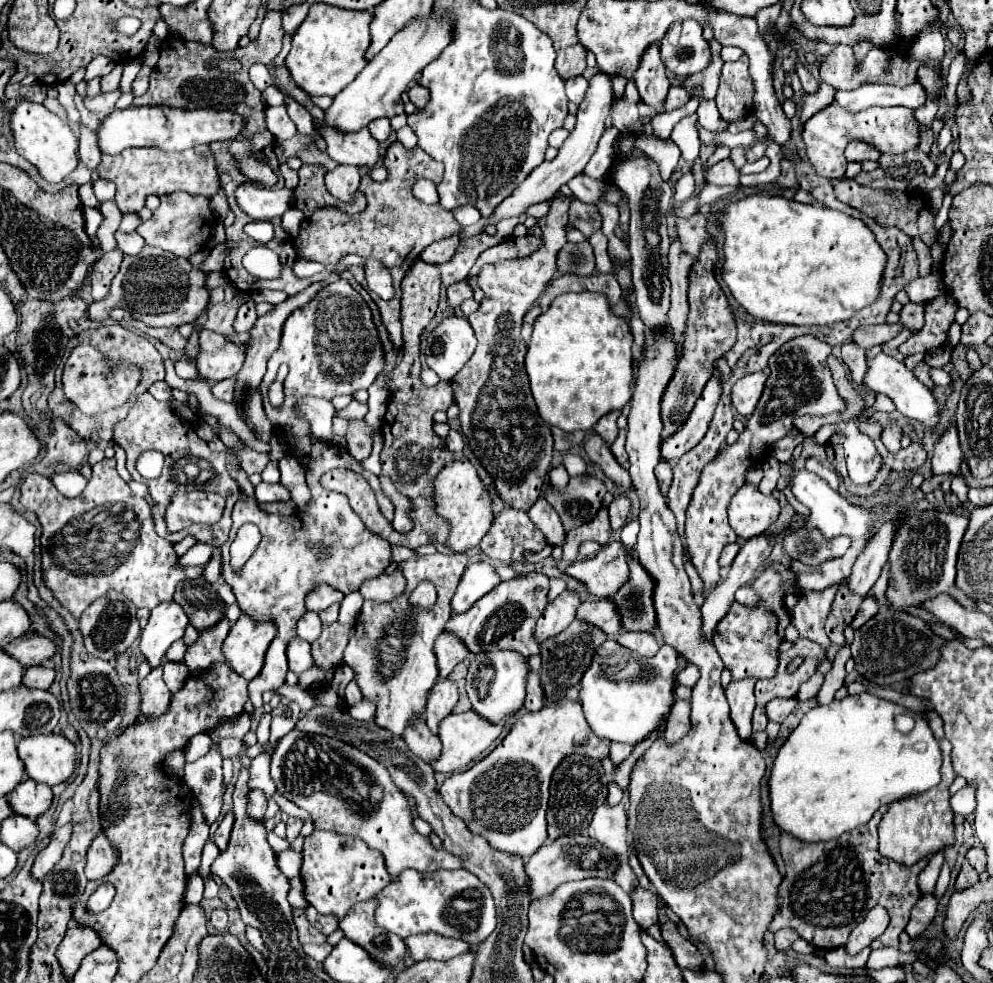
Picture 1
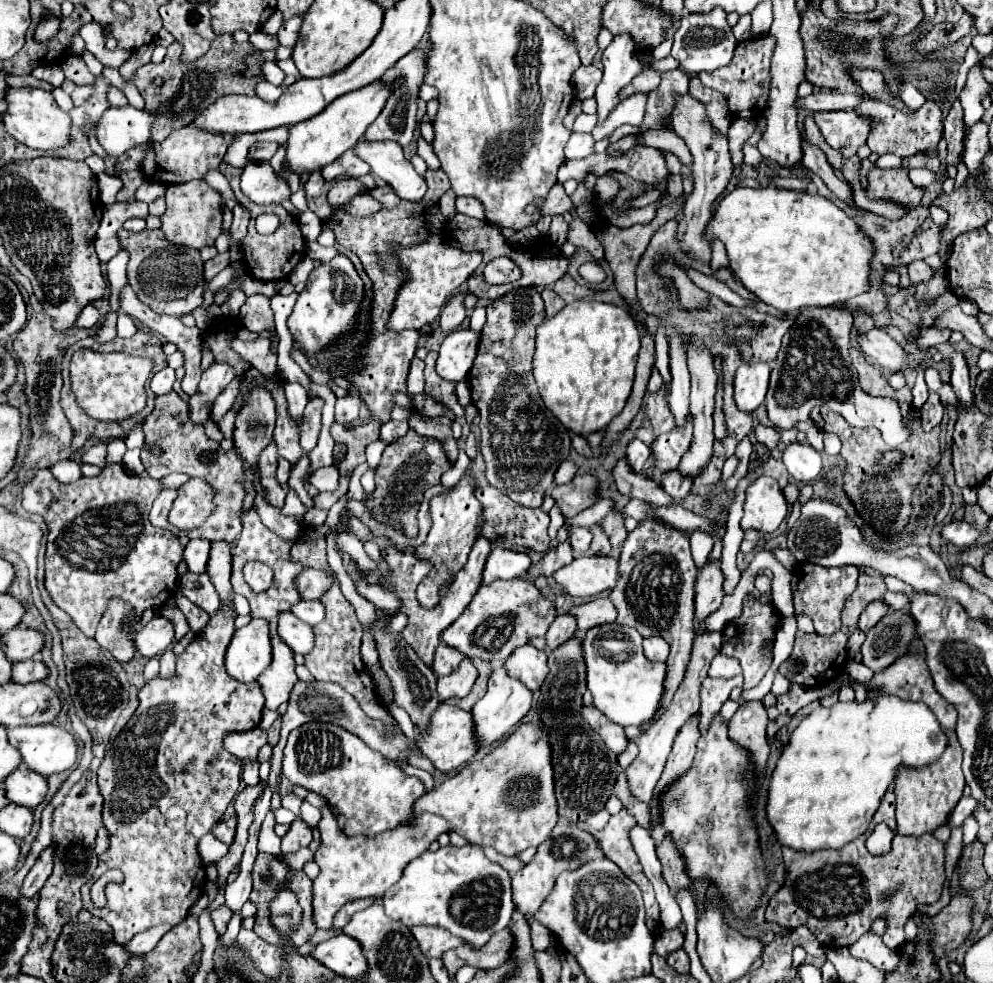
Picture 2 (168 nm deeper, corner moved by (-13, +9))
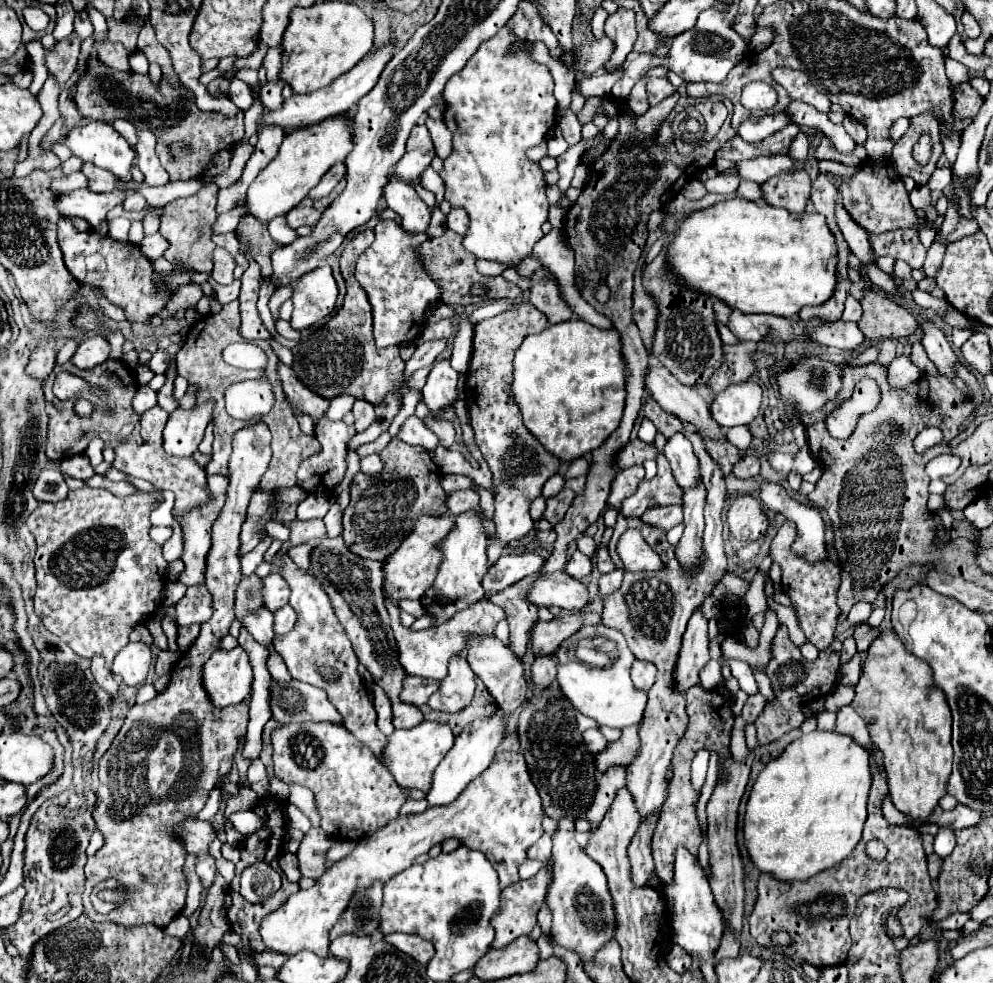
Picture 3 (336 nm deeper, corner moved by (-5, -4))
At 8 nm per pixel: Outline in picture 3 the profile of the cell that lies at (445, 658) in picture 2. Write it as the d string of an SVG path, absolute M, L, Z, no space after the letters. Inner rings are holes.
M406 677L404 679L404 691L400 695L402 701L412 705L424 705L428 697L440 687L438 679L422 679L422 677Z

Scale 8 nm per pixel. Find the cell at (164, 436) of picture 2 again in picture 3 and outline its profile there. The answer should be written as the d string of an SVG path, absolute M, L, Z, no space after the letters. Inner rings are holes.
M152 407L148 411L144 411L140 415L140 435L144 439L142 445L136 443L118 443L116 445L116 459L112 463L114 469L124 471L130 477L140 477L146 479L148 483L152 483L156 489L168 489L176 495L174 501L174 515L186 515L192 509L198 509L202 503L210 501L210 489L206 483L206 471L194 461L194 457L190 459L182 459L182 457L174 457L174 455L166 455L164 447L162 447L162 431L166 425L168 413L162 407Z

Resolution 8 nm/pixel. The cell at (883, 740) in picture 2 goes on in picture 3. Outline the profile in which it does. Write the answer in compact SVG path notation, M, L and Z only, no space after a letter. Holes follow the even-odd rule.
M812 731L792 741L784 753L772 759L758 775L746 803L744 839L754 865L780 881L806 881L846 859L862 835L870 785L870 753L852 737L838 731Z

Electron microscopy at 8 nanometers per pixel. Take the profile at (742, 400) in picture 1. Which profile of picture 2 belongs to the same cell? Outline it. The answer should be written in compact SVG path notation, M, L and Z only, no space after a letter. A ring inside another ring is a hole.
M766 362L742 364L734 376L734 402L744 412L754 412L766 398L770 366Z

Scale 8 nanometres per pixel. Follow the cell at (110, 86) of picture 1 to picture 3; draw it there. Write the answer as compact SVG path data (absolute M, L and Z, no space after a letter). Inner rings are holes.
M80 11L76 15L76 21L74 21L74 35L78 35L78 39L84 41L84 39L88 39L92 35L92 31L94 29L92 29L92 23L90 23L86 11Z

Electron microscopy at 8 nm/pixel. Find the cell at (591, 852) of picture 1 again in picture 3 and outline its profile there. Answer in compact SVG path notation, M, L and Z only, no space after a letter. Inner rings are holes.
M544 867L532 879L518 881L518 883L514 883L502 891L502 899L500 899L502 907L492 919L492 925L496 929L496 939L492 941L492 947L500 949L500 947L508 945L512 939L516 939L520 935L528 935L536 927L536 915L538 915L538 911L546 899L546 889L548 889L550 881L552 881L552 871L548 867Z

